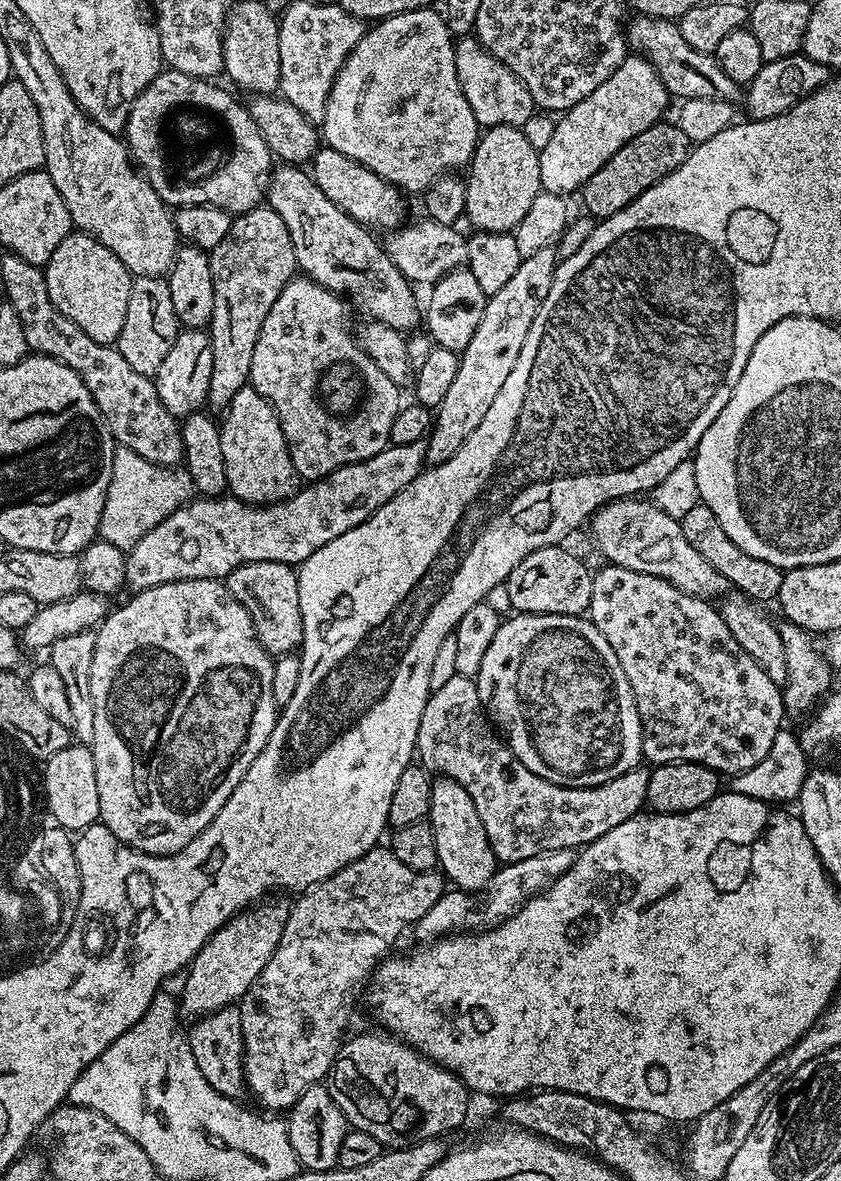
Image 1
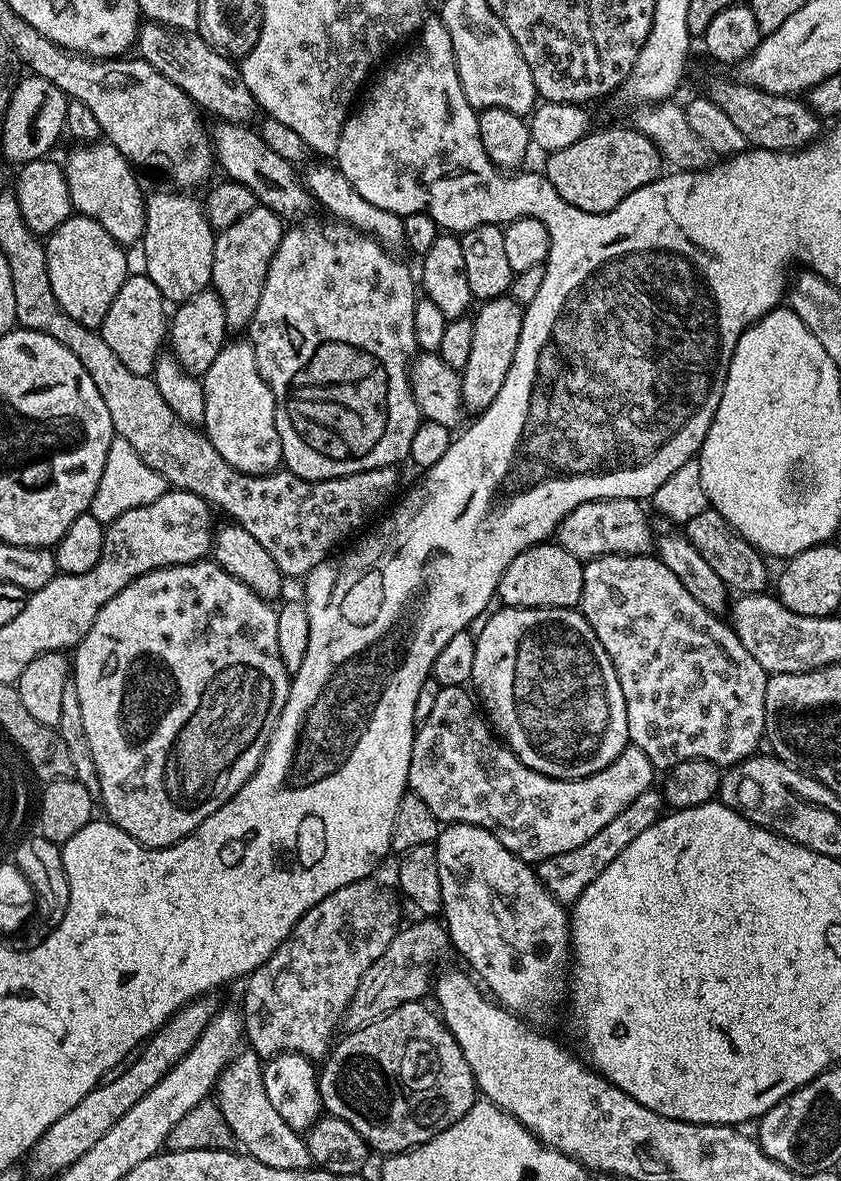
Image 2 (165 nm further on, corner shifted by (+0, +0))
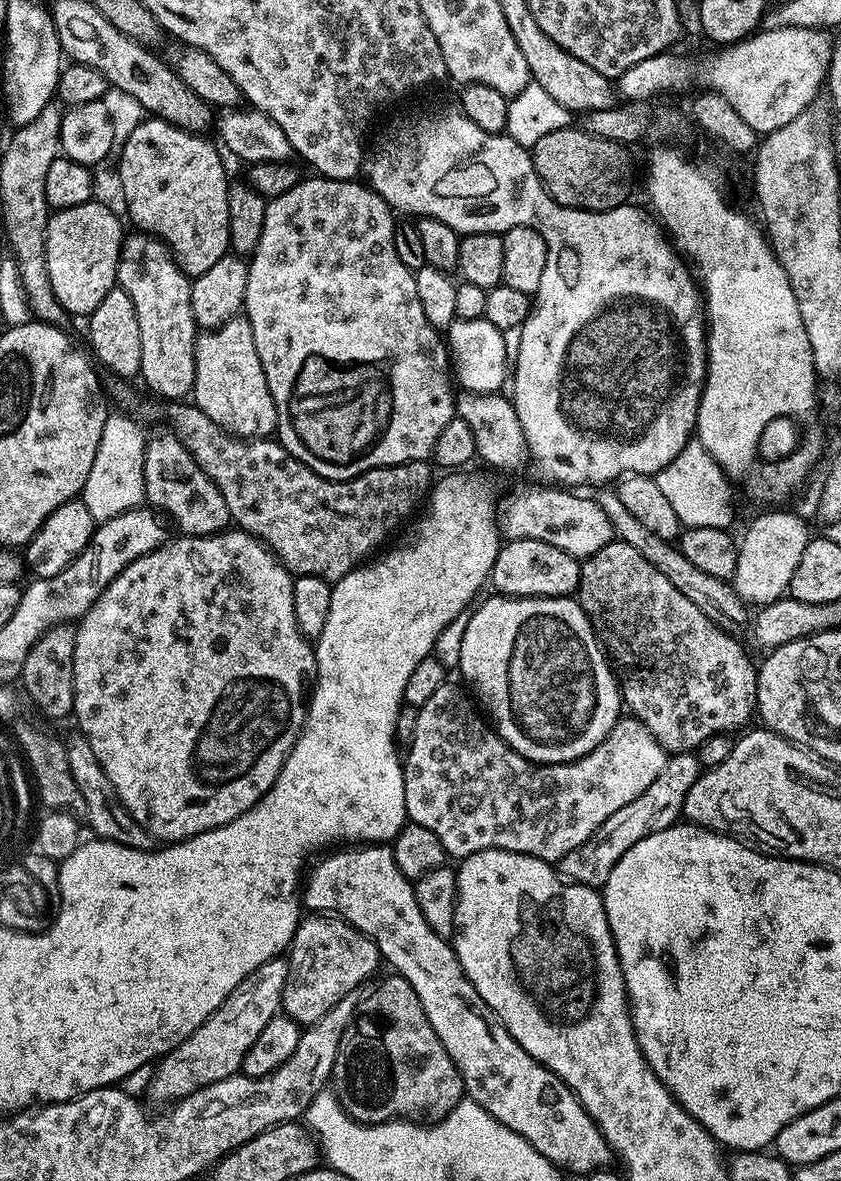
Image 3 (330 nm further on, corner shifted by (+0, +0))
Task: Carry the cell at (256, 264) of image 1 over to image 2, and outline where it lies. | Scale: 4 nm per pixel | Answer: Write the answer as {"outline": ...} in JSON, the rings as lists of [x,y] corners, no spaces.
{"outline":[[[258,206],[250,210],[250,214],[242,214],[242,218],[234,222],[234,226],[216,233],[211,287],[222,302],[226,322],[233,333],[240,332],[243,328],[245,331],[251,325],[254,312],[258,310],[258,300],[262,298],[262,290],[266,286],[270,262],[285,231],[285,221],[277,212]]]}

